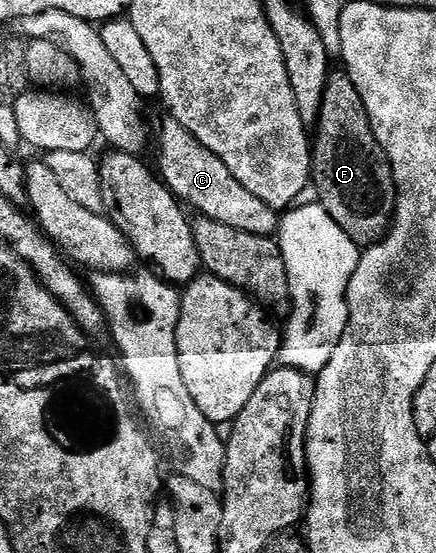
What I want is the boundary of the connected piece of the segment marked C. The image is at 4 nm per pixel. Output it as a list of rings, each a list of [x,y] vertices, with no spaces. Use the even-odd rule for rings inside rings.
[[[165,118],[161,122],[160,133],[154,136],[154,148],[155,144],[155,167],[160,179],[189,209],[197,208],[203,219],[213,220],[222,226],[234,226],[234,230],[246,230],[248,234],[259,236],[277,235],[280,226],[277,209],[266,206],[262,198],[250,194],[250,190],[246,190],[246,186],[230,174],[226,162],[206,150],[206,146],[202,146],[202,142],[198,142],[198,138],[194,138],[194,134],[190,134],[190,130],[186,130],[177,120]]]

